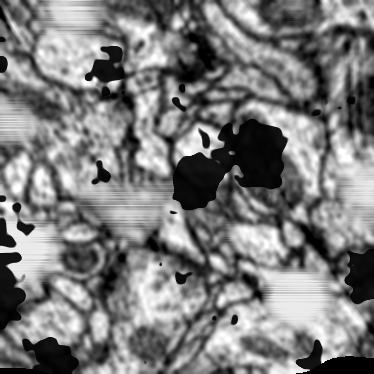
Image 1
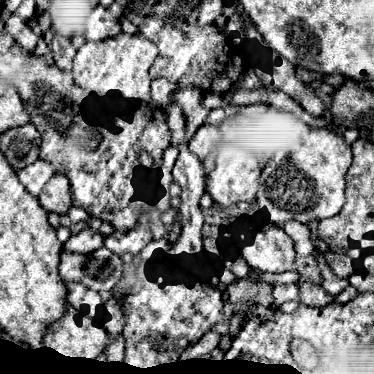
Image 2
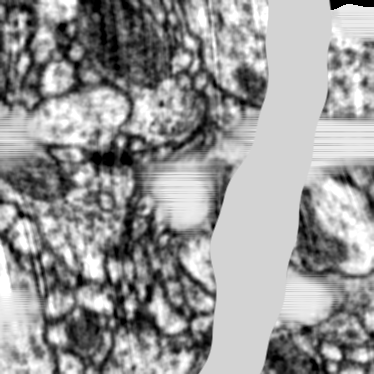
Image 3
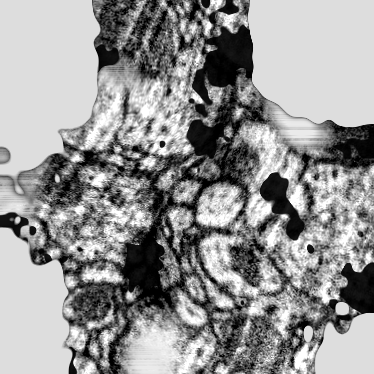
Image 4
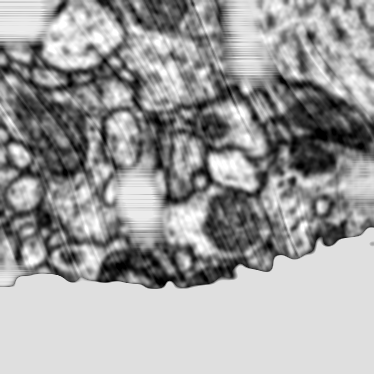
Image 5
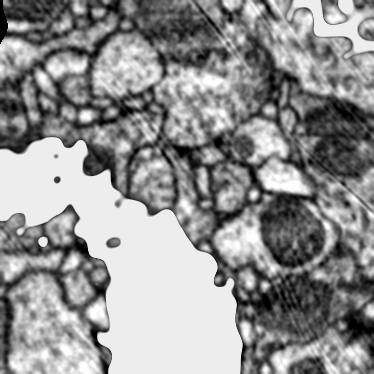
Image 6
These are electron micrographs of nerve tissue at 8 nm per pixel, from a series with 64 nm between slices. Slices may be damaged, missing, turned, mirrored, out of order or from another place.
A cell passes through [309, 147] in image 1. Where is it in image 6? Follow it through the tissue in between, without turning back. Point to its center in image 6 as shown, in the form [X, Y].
[258, 138]

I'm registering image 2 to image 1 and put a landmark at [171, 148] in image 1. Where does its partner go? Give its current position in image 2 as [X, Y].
[204, 166]

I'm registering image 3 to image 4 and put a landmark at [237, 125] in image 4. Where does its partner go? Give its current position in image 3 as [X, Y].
[208, 138]

